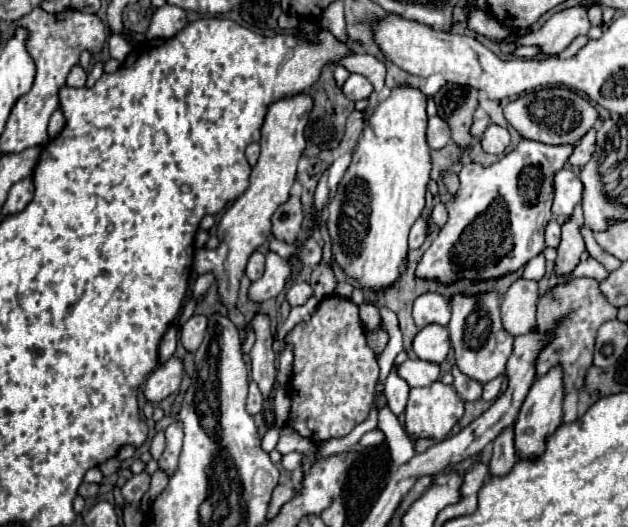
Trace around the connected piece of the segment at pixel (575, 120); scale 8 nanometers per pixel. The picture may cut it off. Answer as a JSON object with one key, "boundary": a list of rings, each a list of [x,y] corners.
{"boundary":[[[550,87],[522,95],[504,107],[506,121],[524,137],[546,145],[576,145],[596,123],[598,111],[580,95],[564,87]]]}

